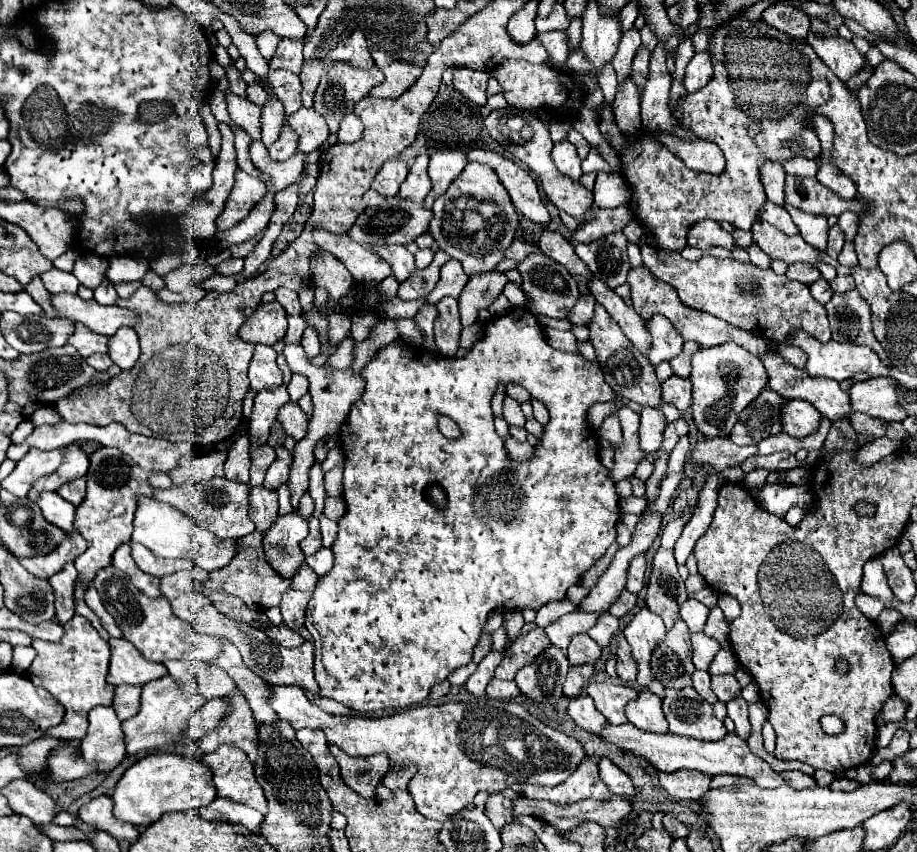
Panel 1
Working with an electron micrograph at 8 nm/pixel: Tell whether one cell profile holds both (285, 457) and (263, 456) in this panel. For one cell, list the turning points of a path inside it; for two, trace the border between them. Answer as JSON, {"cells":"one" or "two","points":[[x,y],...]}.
{"cells":"two","points":[[263,485],[265,474],[268,472],[268,467],[270,467],[270,465],[272,465],[272,463],[276,460],[275,448]]}

